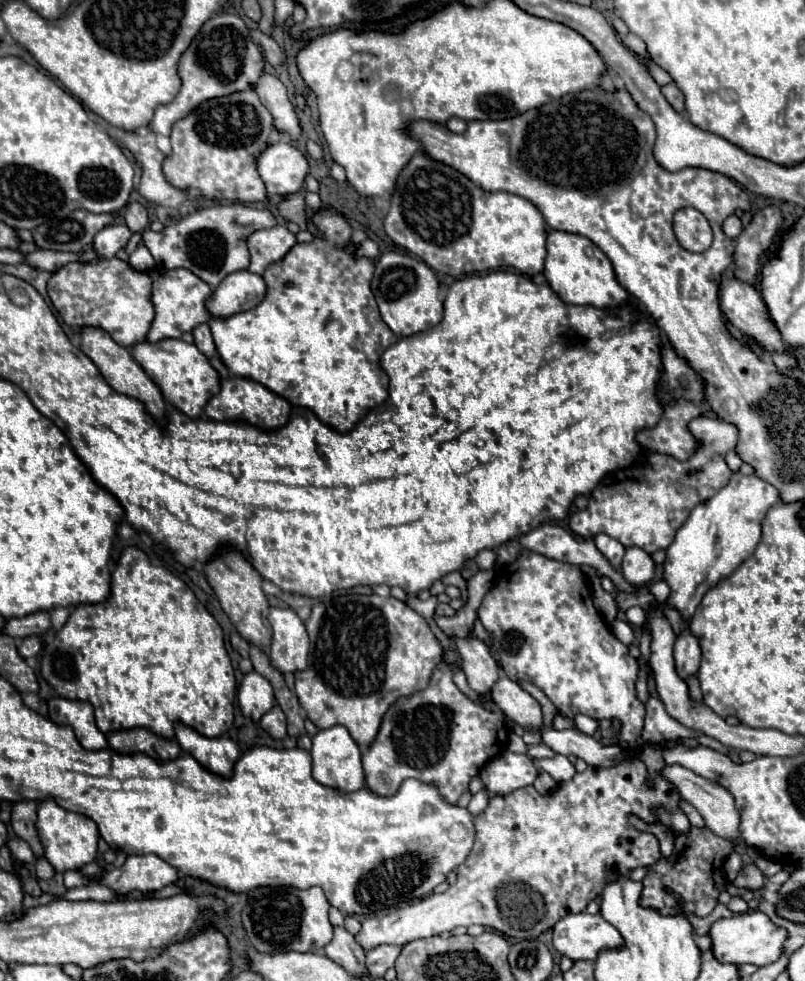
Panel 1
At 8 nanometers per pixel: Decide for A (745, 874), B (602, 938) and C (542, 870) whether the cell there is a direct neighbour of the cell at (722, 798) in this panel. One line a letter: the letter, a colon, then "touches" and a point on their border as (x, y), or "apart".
A: apart
B: apart
C: touches (670, 784)

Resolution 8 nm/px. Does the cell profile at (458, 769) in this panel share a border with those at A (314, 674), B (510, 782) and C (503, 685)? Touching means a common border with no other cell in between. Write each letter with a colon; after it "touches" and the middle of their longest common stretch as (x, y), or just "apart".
A: touches (398, 699)
B: touches (490, 759)
C: touches (502, 712)

